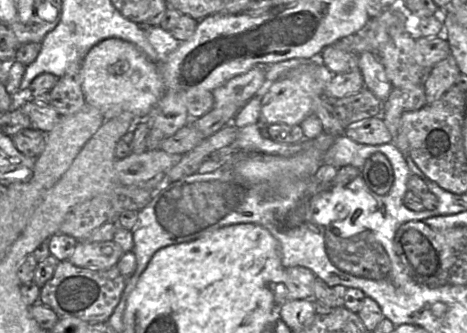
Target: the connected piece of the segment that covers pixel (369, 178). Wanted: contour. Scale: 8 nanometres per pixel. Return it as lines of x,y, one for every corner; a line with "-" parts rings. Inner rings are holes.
381,152
374,153
366,160
361,175
368,188
378,195
386,195
394,183
392,165

